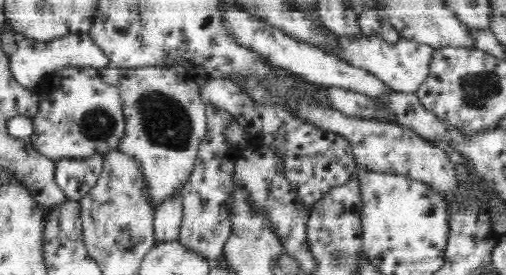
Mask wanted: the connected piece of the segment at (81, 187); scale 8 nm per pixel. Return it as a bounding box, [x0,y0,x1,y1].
[55,157,104,202]

